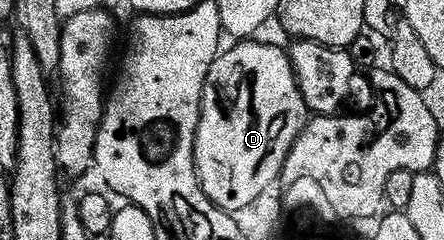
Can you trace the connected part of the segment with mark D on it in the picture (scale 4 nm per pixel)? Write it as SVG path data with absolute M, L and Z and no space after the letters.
M240 40L235 43L233 50L225 49L216 63L210 68L208 79L204 85L204 99L200 105L200 123L196 133L196 171L200 177L202 188L206 192L209 200L218 208L233 212L240 208L245 208L248 204L261 196L262 192L269 187L272 182L279 179L283 172L287 157L290 156L291 149L295 142L303 133L305 126L310 121L310 111L306 100L300 91L300 81L296 79L296 69L292 66L292 60L287 49L279 50L276 46L271 46L268 42L256 42L260 40Z

